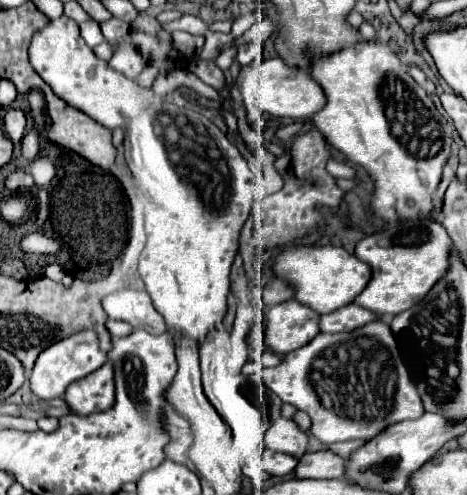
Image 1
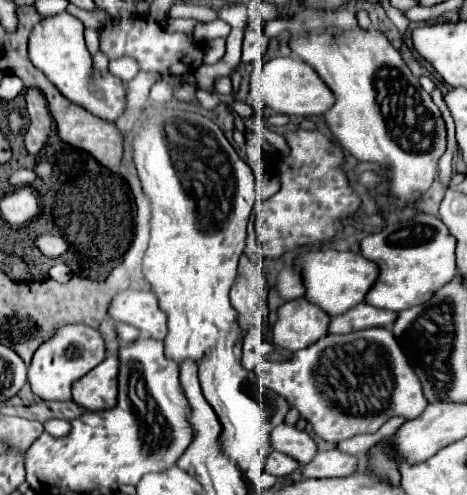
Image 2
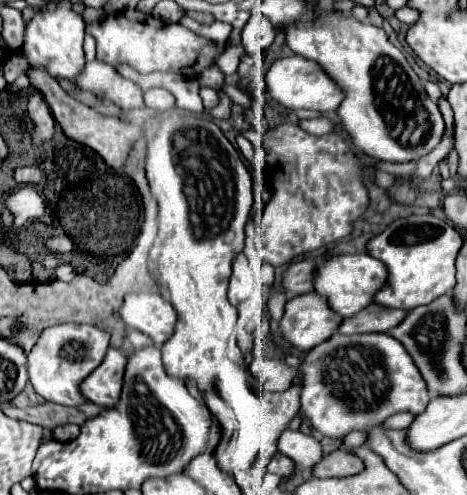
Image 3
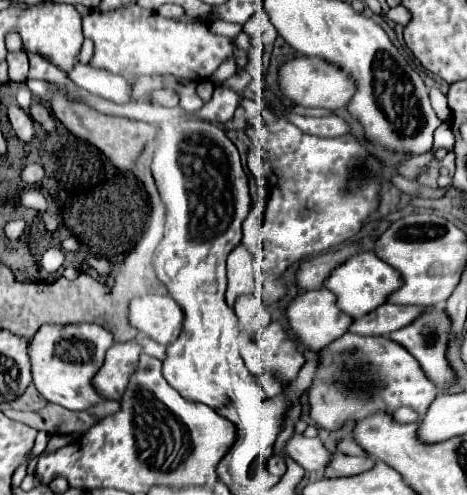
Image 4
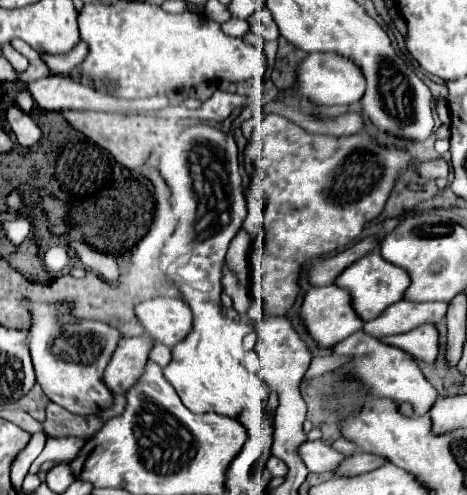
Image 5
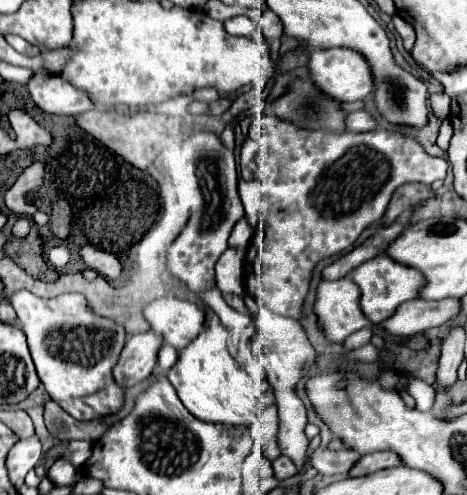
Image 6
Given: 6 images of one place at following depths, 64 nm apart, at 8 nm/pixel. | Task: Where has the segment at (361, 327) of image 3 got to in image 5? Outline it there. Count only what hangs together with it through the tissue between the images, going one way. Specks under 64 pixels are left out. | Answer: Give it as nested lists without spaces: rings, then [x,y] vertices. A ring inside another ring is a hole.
[[[400,300],[388,310],[384,310],[376,320],[364,322],[364,332],[368,332],[374,338],[384,338],[390,334],[402,334],[408,332],[420,324],[436,324],[444,318],[448,308],[448,302],[426,302],[426,304],[416,304],[416,302],[406,302]]]

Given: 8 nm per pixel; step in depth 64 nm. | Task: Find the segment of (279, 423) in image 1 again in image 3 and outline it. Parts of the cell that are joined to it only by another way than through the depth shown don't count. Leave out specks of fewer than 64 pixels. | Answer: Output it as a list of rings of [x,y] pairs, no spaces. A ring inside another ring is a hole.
[[[290,428],[280,434],[278,450],[304,468],[312,468],[322,458],[322,448],[316,438]]]

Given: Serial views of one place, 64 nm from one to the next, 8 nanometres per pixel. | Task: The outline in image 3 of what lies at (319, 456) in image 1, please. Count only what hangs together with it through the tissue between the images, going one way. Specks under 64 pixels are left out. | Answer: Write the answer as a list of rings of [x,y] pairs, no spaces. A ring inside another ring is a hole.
[[[334,450],[330,454],[324,454],[322,460],[312,468],[312,474],[316,478],[334,478],[334,476],[354,476],[362,472],[364,464],[362,460],[348,452],[348,450]]]

